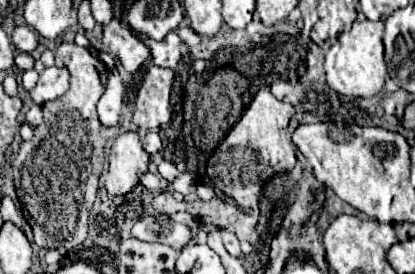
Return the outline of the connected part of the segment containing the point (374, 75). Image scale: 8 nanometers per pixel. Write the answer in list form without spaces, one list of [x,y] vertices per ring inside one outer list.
[[[362,20],[356,22],[348,32],[342,32],[338,36],[336,44],[328,50],[324,62],[326,82],[332,90],[336,90],[340,96],[370,98],[384,88],[386,60],[384,60],[383,34],[382,22]]]

